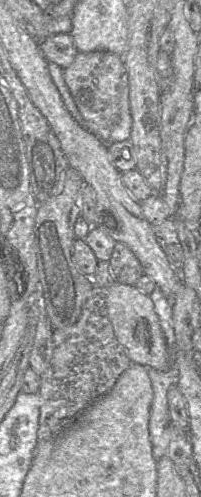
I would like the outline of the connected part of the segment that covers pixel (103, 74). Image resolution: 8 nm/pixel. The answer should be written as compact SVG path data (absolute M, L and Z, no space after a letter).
M106 50L78 52L72 64L63 68L66 85L86 121L85 128L106 144L119 120L121 80L125 74L123 56Z

